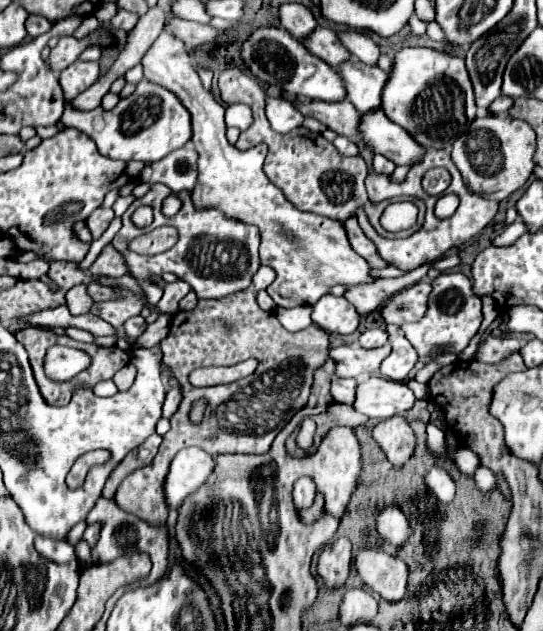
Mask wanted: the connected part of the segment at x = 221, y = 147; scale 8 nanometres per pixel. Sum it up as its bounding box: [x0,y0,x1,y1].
[142,33,372,307]

